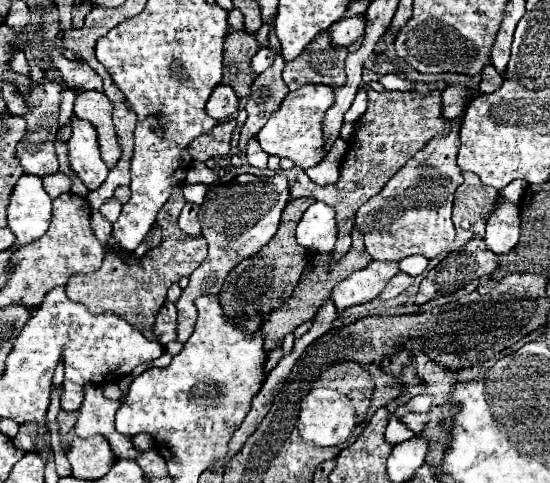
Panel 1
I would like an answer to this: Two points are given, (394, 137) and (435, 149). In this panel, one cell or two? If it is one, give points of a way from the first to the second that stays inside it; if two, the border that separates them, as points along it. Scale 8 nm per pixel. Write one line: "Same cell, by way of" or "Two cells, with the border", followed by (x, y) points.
Two cells, with the border (408, 162), (408, 160), (412, 159), (412, 156), (416, 155), (416, 152), (419, 152), (428, 143), (428, 140), (439, 135), (439, 133), (445, 132)

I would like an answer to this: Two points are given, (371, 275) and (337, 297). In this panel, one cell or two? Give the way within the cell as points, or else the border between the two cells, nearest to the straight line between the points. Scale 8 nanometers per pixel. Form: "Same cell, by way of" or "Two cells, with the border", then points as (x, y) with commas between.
Same cell, by way of (347, 291)

